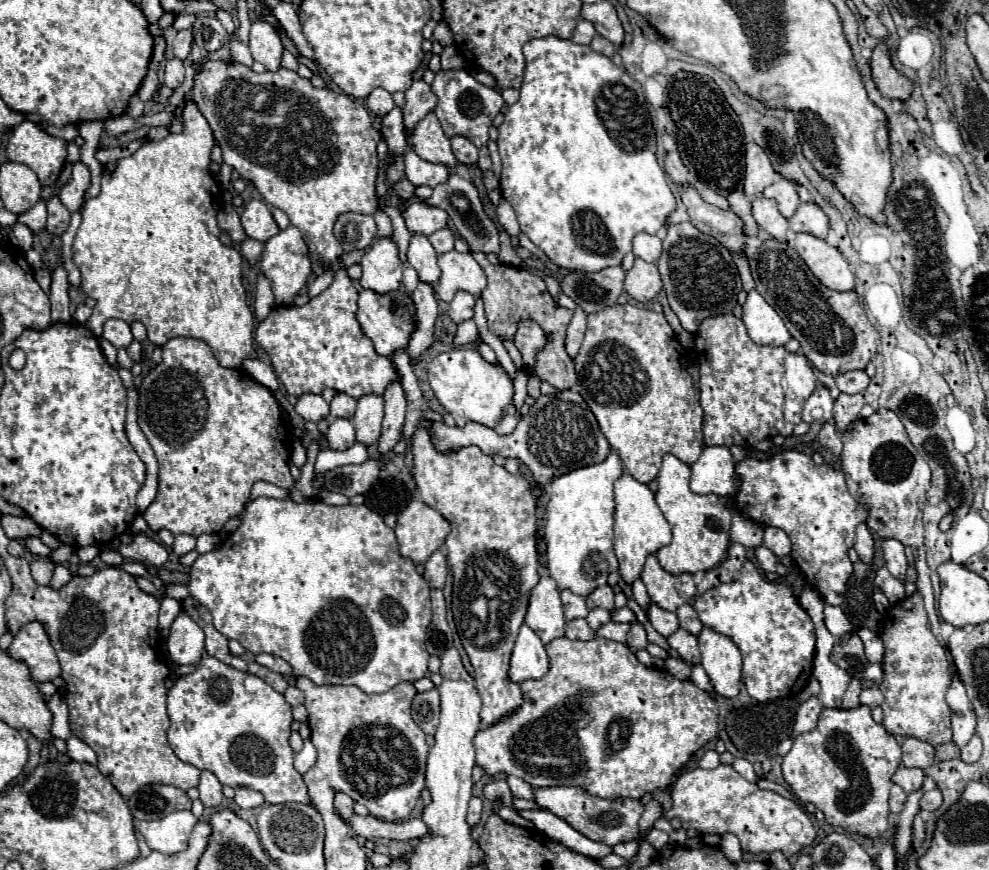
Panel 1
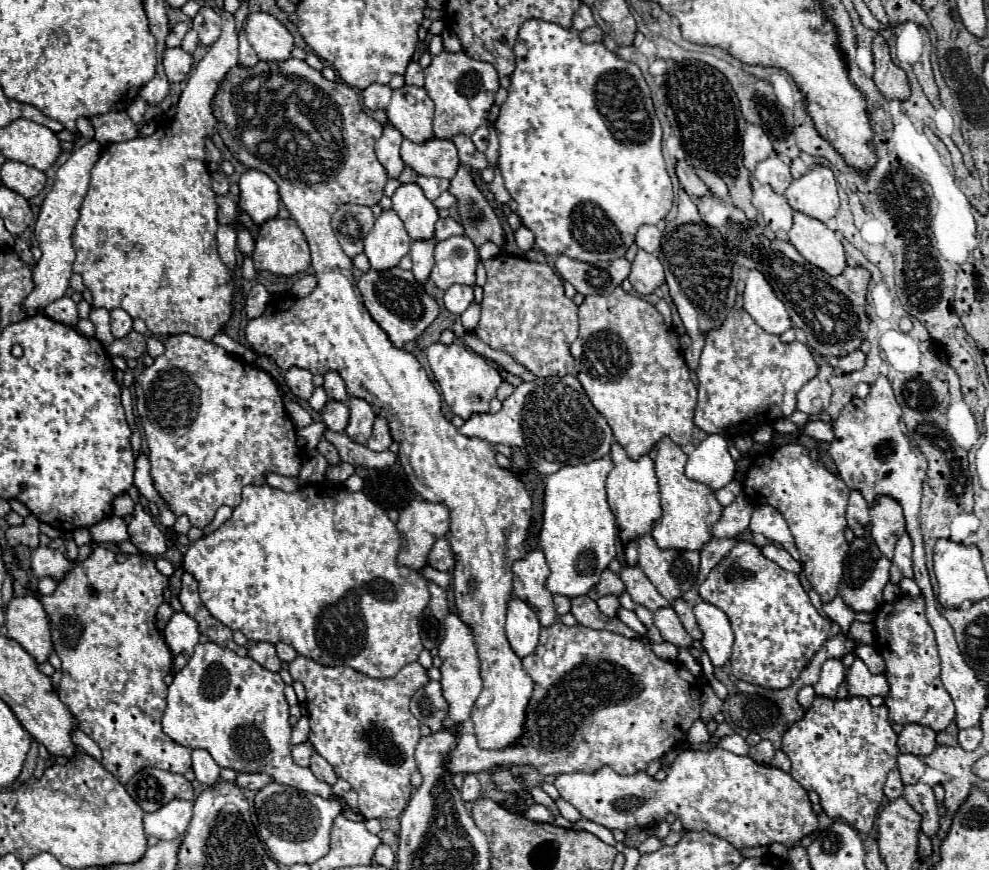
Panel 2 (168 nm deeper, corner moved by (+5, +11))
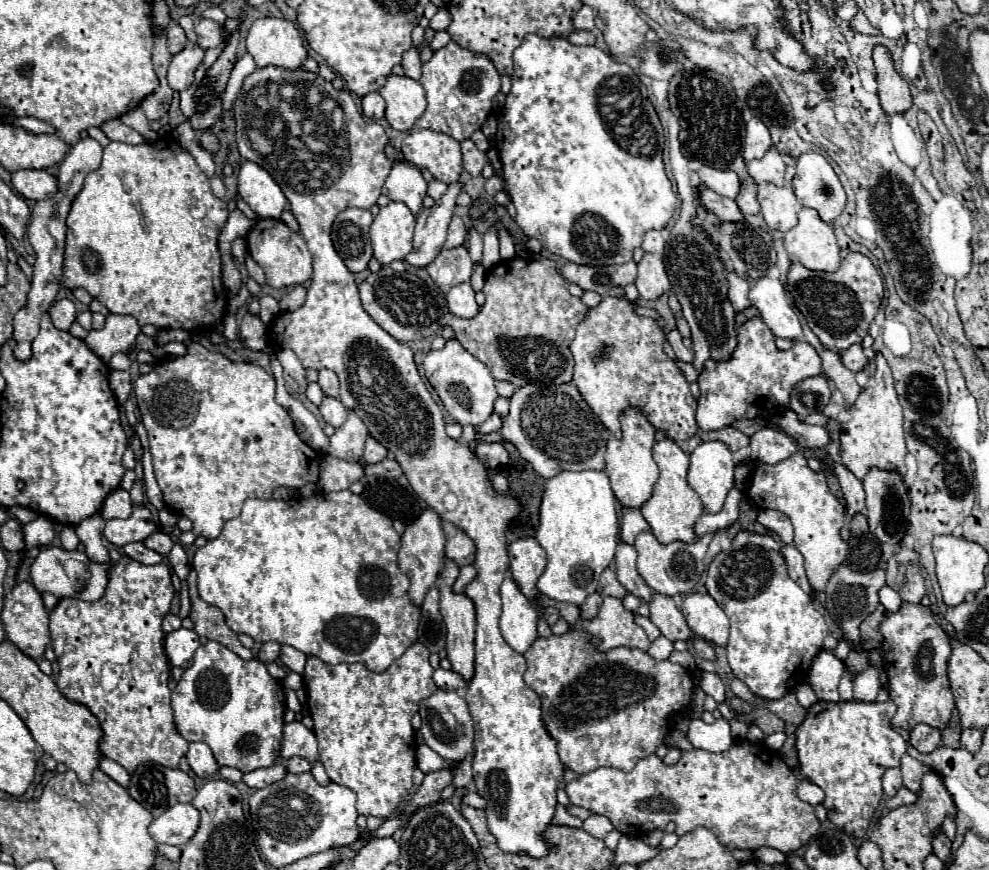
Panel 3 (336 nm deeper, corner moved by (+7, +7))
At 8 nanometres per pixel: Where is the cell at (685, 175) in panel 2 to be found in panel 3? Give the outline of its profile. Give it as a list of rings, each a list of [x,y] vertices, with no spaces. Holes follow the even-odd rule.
[[[703,188],[703,190],[699,192],[699,198],[701,198],[701,206],[703,206],[705,210],[715,212],[723,222],[743,222],[743,220],[745,220],[745,216],[741,214],[739,206],[737,206],[735,200],[731,200],[731,198],[719,196],[719,194],[715,194],[715,192],[709,190],[709,188]]]

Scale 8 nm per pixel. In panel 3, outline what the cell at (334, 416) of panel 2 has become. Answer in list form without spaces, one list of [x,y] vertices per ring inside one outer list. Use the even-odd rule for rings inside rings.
[[[325,396],[323,402],[321,402],[321,406],[319,406],[319,410],[321,410],[321,416],[325,418],[325,422],[331,424],[333,428],[339,428],[345,422],[347,408],[337,398]]]

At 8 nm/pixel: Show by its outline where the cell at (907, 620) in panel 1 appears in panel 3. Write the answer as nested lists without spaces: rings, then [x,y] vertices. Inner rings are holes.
[[[903,604],[899,612],[887,614],[881,624],[883,634],[883,668],[889,674],[889,696],[897,704],[897,714],[893,716],[893,726],[911,730],[913,726],[925,722],[933,728],[943,730],[955,708],[955,700],[947,678],[949,660],[949,636],[935,622],[931,608],[923,604]]]

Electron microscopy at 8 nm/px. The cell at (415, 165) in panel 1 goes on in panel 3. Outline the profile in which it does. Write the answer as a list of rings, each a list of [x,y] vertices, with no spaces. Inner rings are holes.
[[[411,130],[403,140],[401,152],[405,160],[419,168],[427,168],[439,182],[457,182],[463,172],[459,142],[443,132]]]

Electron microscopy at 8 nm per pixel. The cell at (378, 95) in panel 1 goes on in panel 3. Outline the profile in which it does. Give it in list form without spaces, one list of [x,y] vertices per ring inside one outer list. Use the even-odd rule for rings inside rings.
[[[371,92],[363,98],[363,114],[371,120],[379,120],[385,116],[385,100],[379,92]]]

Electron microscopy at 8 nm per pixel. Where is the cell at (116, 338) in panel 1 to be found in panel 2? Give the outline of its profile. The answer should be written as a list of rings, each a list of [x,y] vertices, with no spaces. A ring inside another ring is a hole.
[[[115,308],[111,310],[111,334],[115,338],[123,338],[131,332],[131,324],[133,324],[133,318],[121,310],[121,308]]]

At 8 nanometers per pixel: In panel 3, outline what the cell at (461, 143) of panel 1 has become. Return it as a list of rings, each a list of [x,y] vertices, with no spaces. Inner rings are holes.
[[[471,140],[461,142],[461,152],[463,152],[463,168],[471,176],[479,176],[485,166],[485,152],[477,150],[477,146]]]

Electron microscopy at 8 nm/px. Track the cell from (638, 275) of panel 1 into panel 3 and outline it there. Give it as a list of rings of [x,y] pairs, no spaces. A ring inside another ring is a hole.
[[[645,254],[639,262],[639,276],[635,280],[635,286],[645,300],[657,300],[663,292],[671,288],[665,264],[655,254]]]

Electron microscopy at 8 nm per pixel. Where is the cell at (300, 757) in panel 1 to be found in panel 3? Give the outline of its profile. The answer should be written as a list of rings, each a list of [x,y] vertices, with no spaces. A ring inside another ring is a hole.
[[[291,758],[287,760],[287,770],[293,772],[293,774],[299,774],[299,772],[309,772],[311,770],[311,764],[305,760],[305,758]]]

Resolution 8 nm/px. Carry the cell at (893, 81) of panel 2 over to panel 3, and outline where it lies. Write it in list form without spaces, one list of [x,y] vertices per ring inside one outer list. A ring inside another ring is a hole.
[[[877,46],[873,50],[873,60],[875,60],[875,70],[877,70],[879,98],[881,98],[883,110],[889,116],[907,112],[911,108],[909,84],[895,72],[889,50],[883,46]]]

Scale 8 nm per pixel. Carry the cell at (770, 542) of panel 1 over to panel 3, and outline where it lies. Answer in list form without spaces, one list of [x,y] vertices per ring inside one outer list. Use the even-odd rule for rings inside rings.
[[[763,510],[757,518],[769,532],[773,532],[783,544],[793,544],[793,524],[789,516],[779,510]]]

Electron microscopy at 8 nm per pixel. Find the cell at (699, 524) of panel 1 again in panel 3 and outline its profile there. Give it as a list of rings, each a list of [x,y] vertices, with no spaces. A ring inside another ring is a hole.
[[[663,438],[653,446],[653,458],[659,464],[659,478],[653,486],[651,498],[641,506],[643,518],[649,522],[651,532],[657,536],[659,542],[669,544],[675,540],[681,542],[695,542],[697,534],[693,530],[697,518],[703,514],[703,504],[697,492],[687,484],[687,470],[689,470],[689,456],[679,448],[679,444],[671,438]]]

